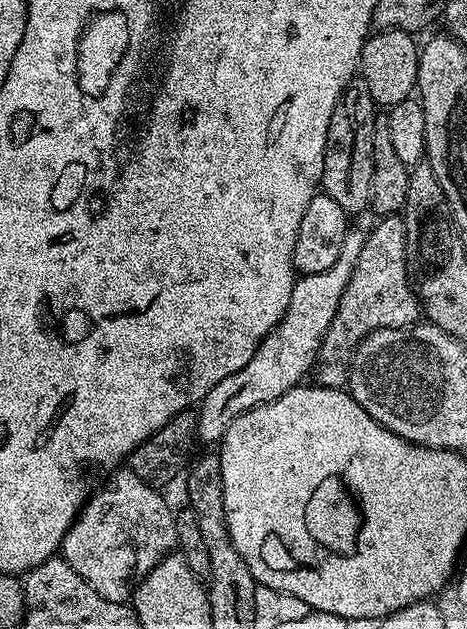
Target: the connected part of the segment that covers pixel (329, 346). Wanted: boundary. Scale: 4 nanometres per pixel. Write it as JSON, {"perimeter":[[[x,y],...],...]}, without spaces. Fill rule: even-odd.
{"perimeter":[[[385,216],[366,237],[355,272],[343,292],[335,320],[317,353],[316,385],[326,390],[341,390],[349,381],[349,365],[357,345],[371,332],[383,328],[404,330],[422,317],[421,299],[413,288],[407,264],[407,228],[404,217]],[[418,317],[418,318],[417,318]]]}

